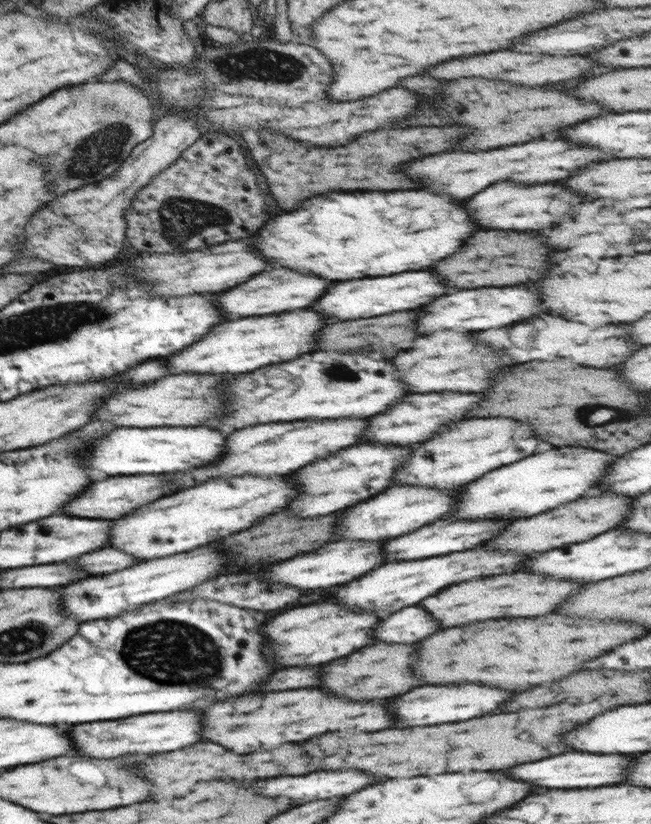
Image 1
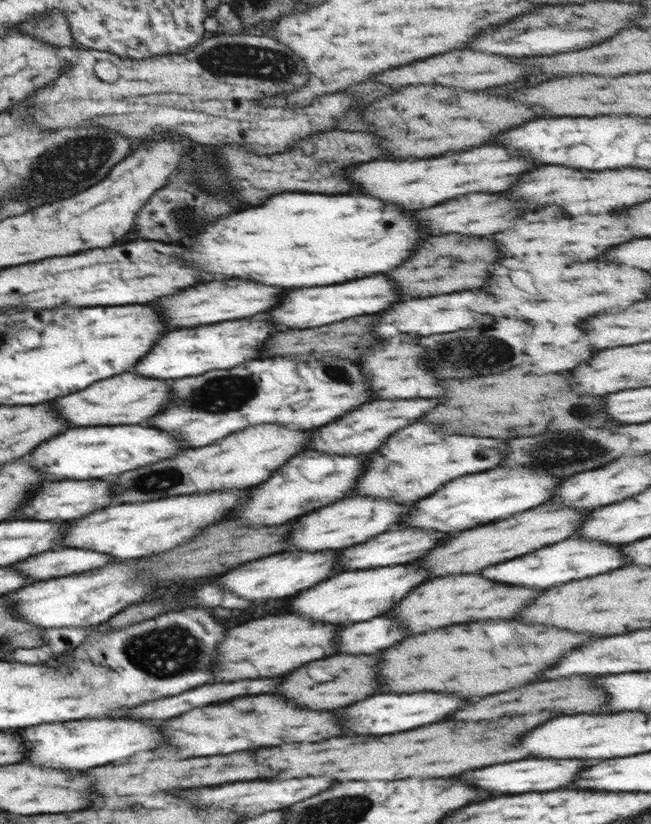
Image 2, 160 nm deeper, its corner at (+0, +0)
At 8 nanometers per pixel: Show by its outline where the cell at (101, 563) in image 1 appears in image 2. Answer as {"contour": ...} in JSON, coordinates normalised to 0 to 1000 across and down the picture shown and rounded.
{"contour":[[[77,667],[68,672],[55,672],[40,677],[37,682],[25,682],[18,689],[28,692],[31,697],[55,704],[74,704],[86,699],[104,699],[104,697],[120,697],[129,692],[154,689],[169,684],[169,675],[138,670],[138,667]]]}

